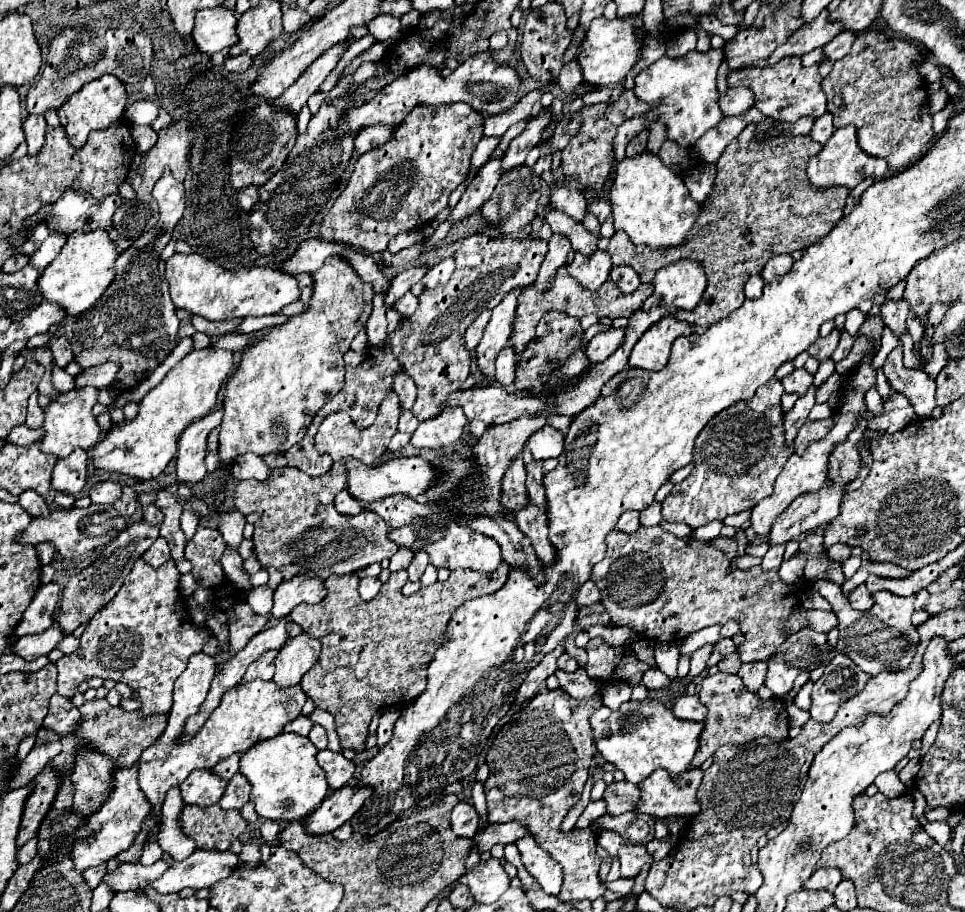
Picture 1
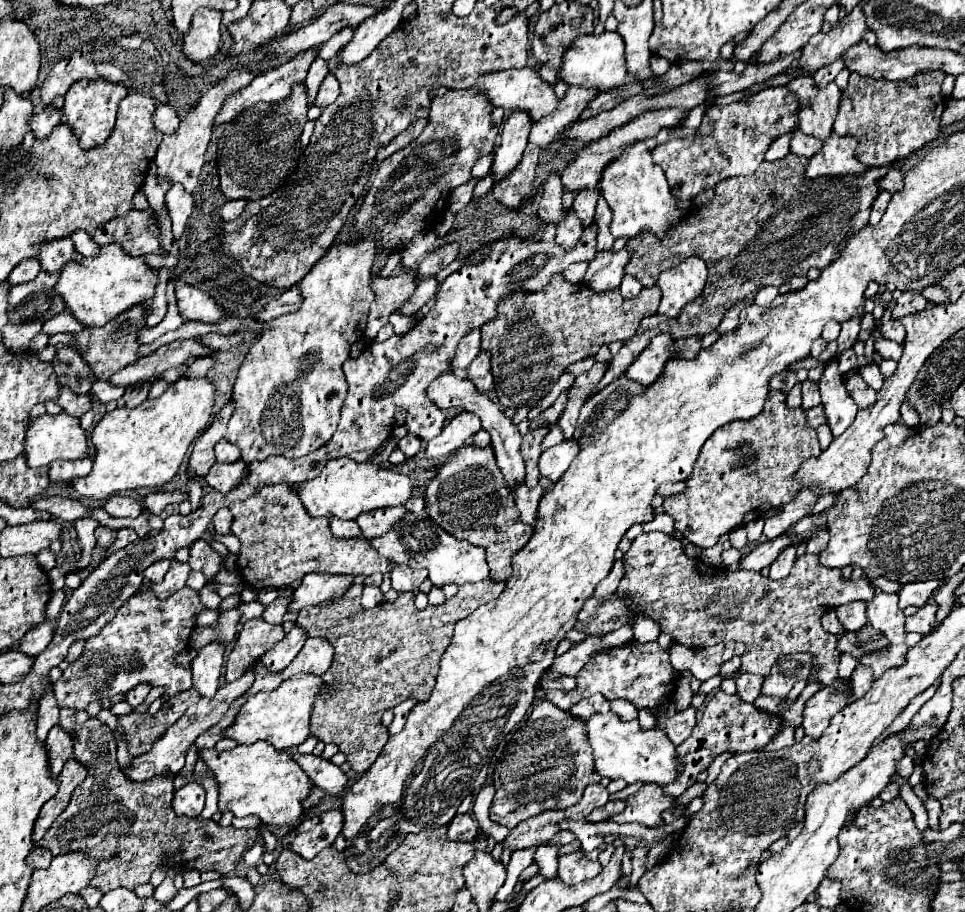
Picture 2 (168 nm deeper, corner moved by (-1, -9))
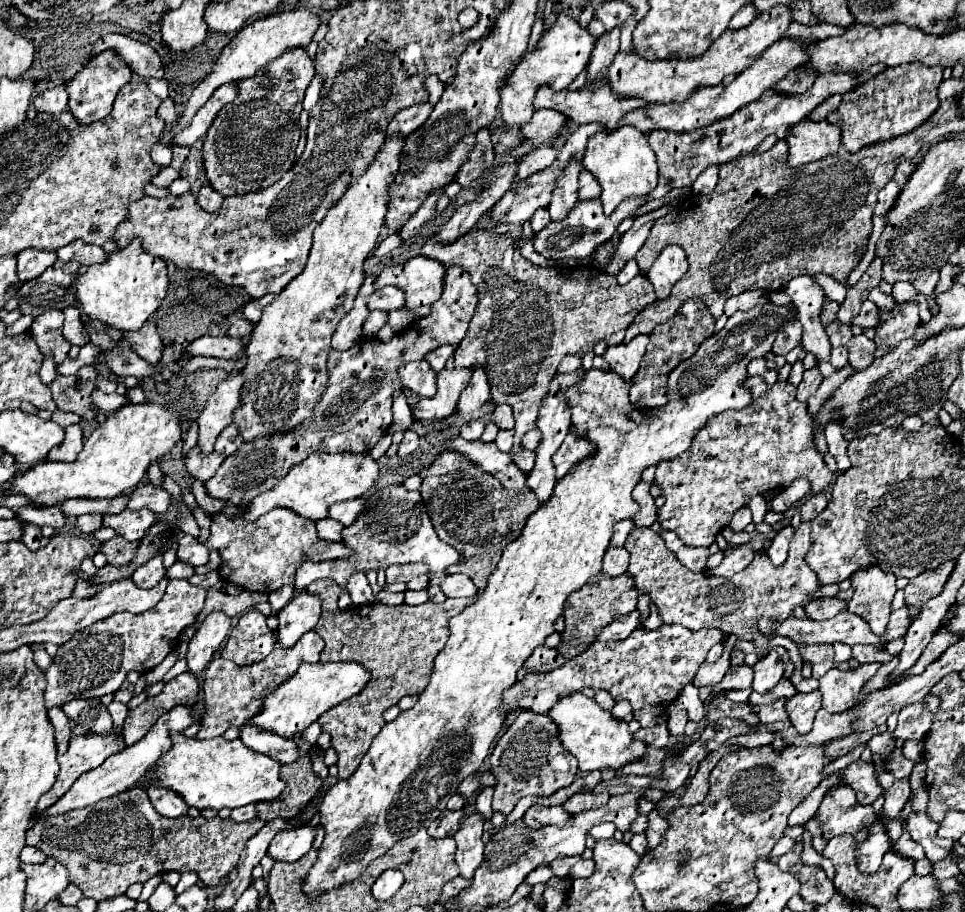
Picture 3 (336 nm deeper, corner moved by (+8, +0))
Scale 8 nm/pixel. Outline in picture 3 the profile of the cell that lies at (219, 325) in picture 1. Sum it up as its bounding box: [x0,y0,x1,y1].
[228,318,254,338]

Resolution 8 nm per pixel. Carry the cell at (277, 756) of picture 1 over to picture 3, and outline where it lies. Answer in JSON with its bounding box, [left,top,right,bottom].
[138,732,284,810]

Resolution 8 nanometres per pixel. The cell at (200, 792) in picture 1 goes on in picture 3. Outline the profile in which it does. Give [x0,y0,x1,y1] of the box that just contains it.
[146,786,188,818]

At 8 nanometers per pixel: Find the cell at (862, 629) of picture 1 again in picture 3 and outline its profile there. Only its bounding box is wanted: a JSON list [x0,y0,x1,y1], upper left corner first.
[848,566,896,634]

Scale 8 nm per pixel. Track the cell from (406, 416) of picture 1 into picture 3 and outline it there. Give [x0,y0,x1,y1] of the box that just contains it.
[398,430,418,458]

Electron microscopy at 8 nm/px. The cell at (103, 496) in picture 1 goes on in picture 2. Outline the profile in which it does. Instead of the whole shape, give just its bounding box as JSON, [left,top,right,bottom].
[103,495,141,517]

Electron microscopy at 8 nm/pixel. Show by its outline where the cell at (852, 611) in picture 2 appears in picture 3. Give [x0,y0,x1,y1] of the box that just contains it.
[804,598,846,620]

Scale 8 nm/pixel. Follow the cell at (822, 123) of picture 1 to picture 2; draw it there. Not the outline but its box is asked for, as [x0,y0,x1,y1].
[791,131,823,157]

